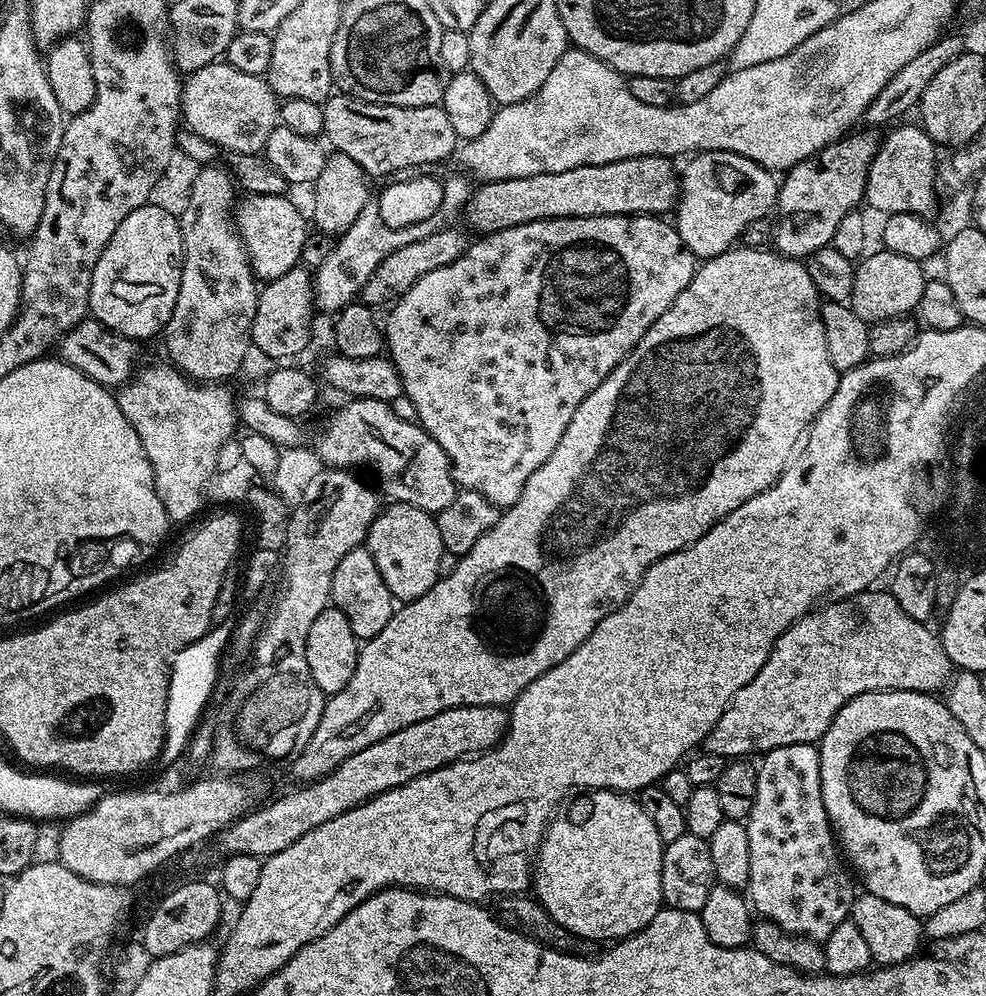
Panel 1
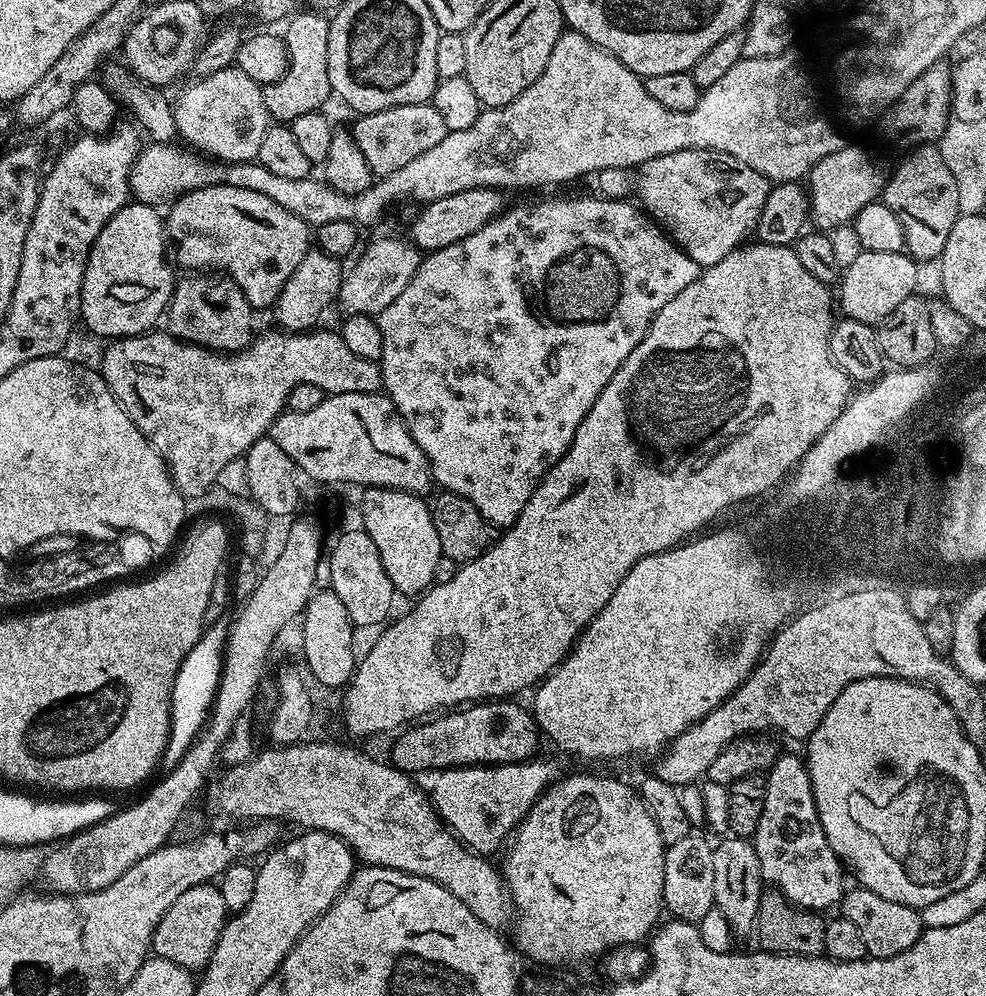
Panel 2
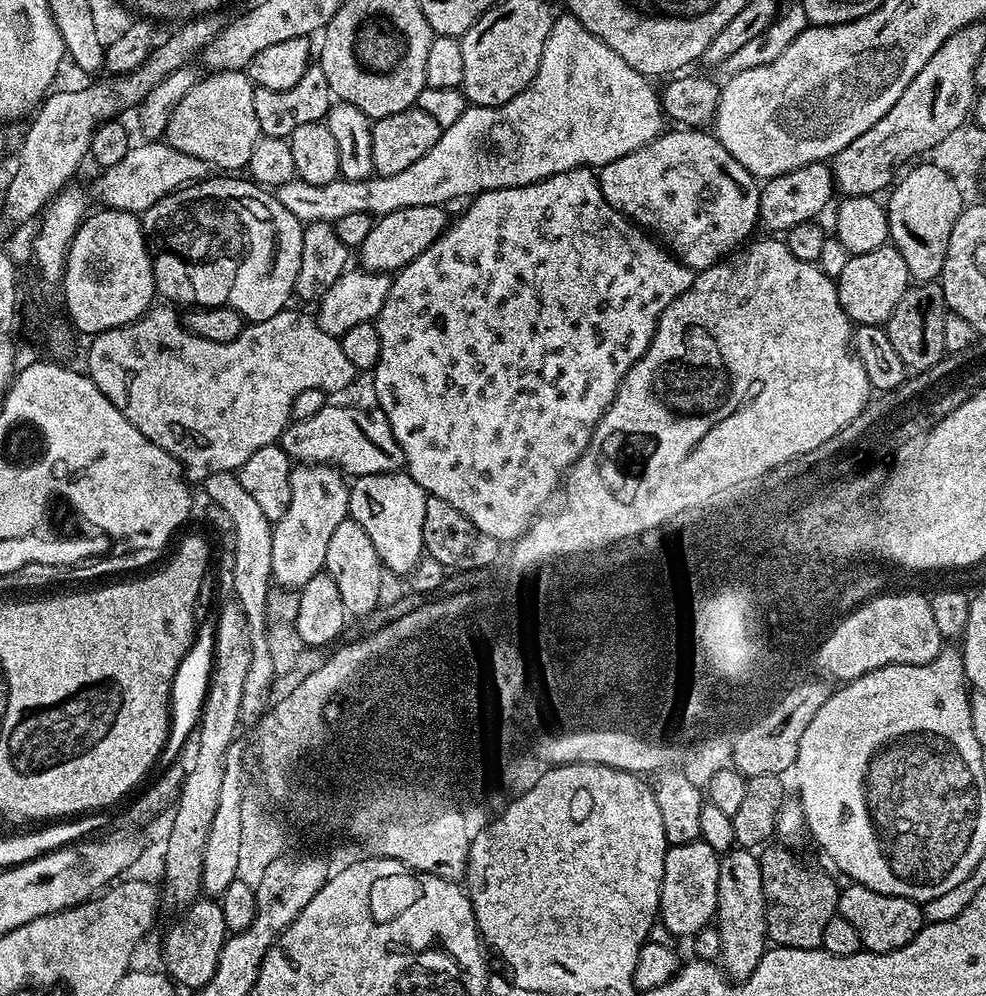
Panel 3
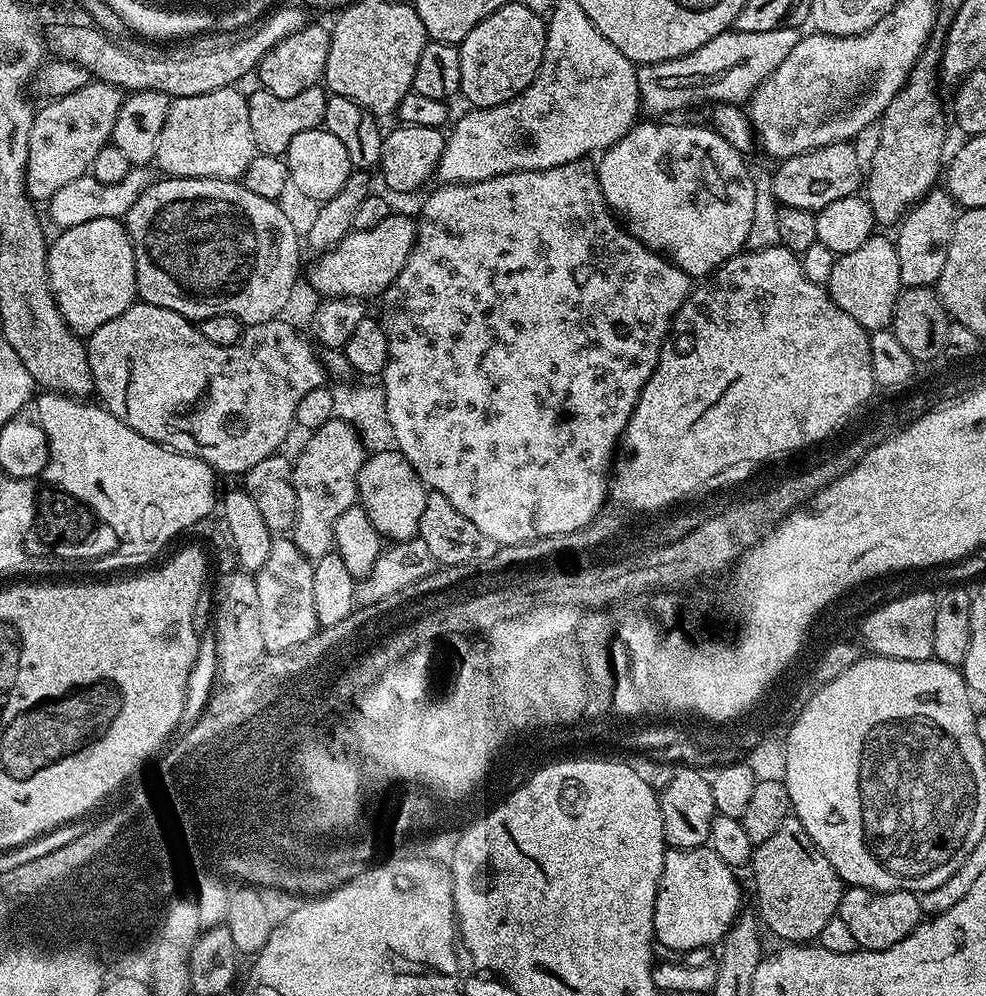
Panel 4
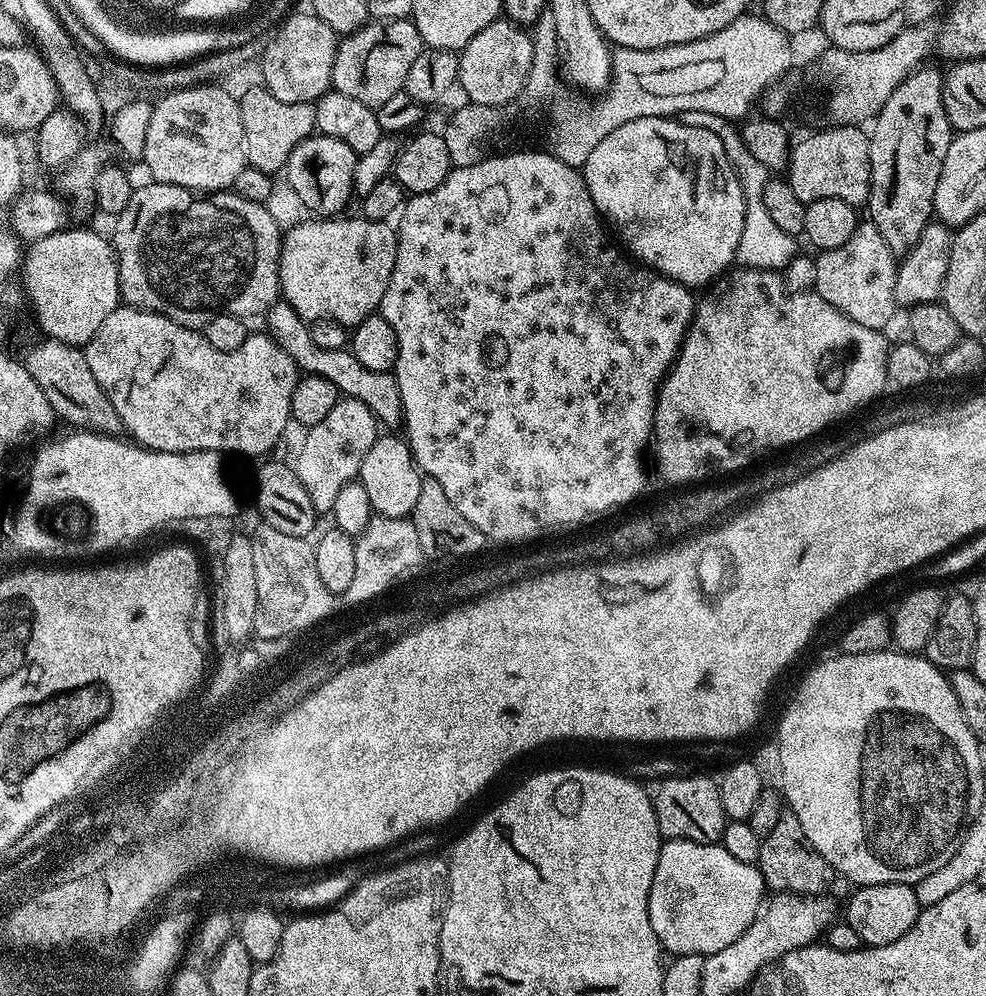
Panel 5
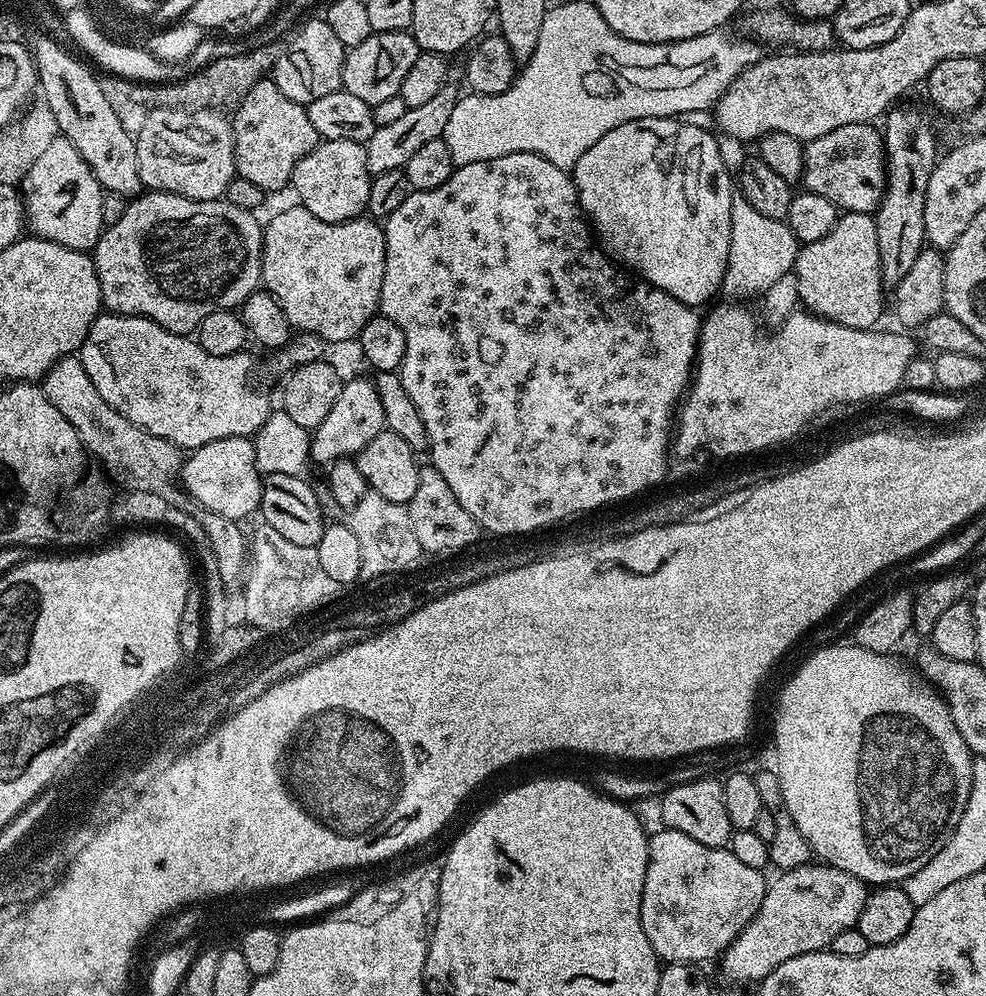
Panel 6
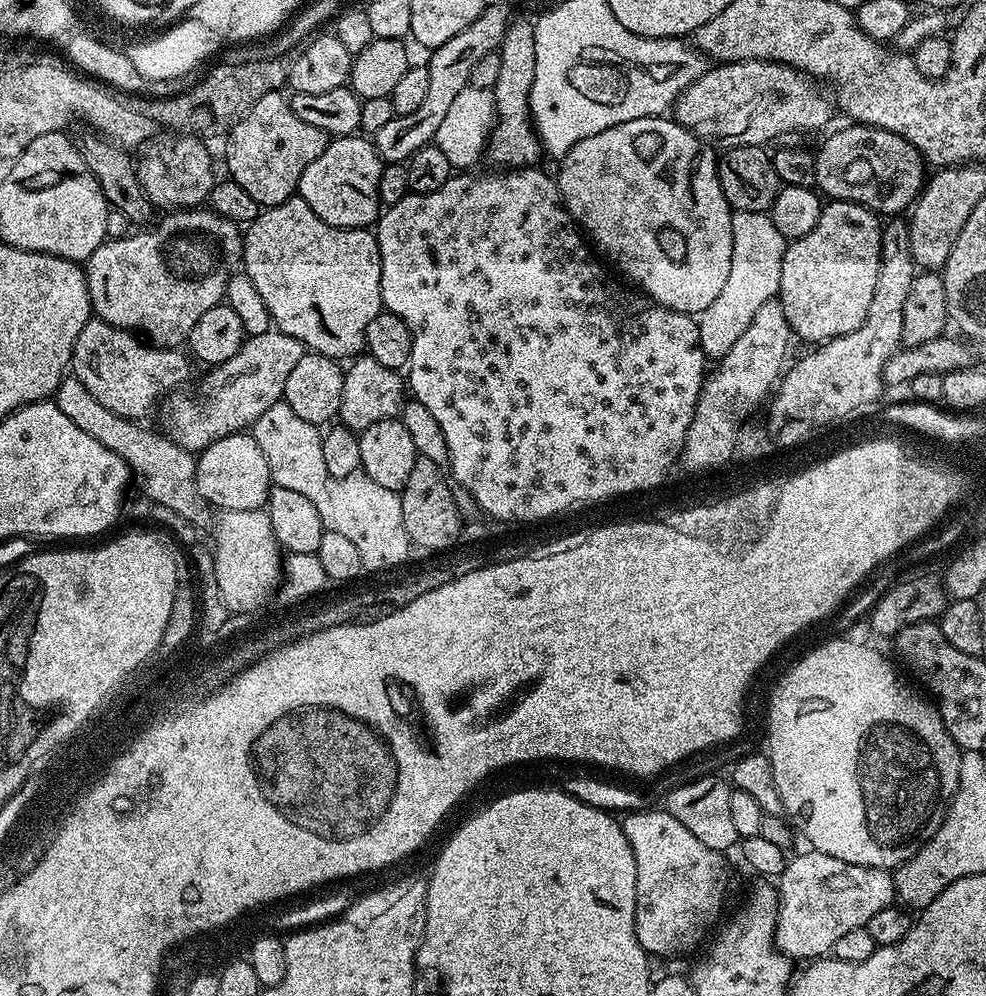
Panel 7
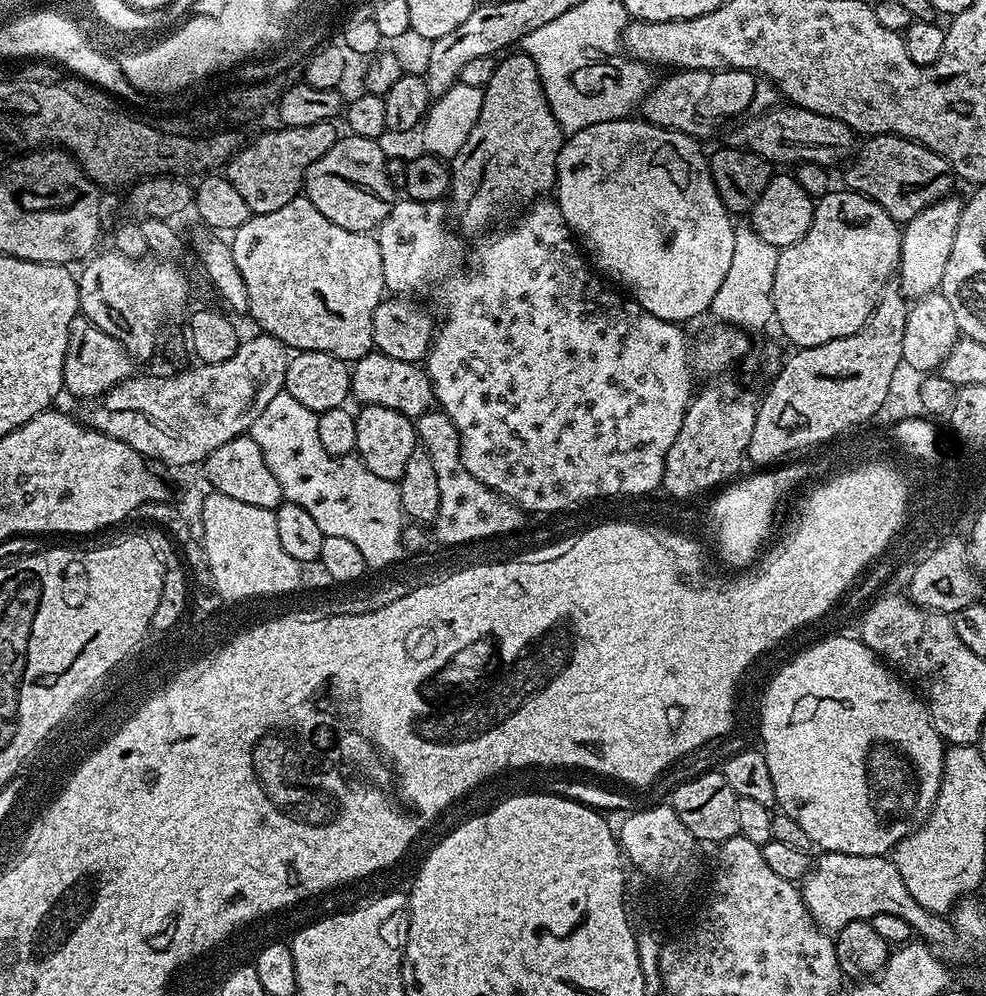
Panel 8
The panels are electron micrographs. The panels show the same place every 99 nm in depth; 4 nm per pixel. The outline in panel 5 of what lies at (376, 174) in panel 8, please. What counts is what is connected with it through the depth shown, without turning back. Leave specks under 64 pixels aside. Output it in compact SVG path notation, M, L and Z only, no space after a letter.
M313 134L307 136L294 150L288 159L286 175L292 192L309 208L309 213L319 214L324 218L332 218L343 213L348 199L353 199L354 166L358 153L350 150L346 142L338 142L338 138Z

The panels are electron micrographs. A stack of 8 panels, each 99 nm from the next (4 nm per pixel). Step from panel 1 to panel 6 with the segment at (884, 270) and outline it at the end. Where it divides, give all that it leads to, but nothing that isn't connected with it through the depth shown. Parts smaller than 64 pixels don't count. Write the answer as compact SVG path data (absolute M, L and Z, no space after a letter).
M844 212L837 215L834 230L818 242L803 245L796 255L794 269L798 282L801 305L813 316L833 320L842 326L872 330L877 327L880 315L884 312L884 291L886 285L880 278L880 259L878 258L878 230L876 221L866 212Z

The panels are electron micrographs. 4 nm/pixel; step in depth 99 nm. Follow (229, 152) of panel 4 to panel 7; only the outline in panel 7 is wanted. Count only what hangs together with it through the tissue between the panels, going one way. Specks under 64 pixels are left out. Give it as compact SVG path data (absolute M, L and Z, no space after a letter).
M157 134L143 145L145 156L138 160L136 173L140 175L142 190L146 190L146 198L160 210L179 210L182 208L199 208L207 201L210 190L215 186L218 173L212 169L212 156L203 139L199 136L185 134Z

